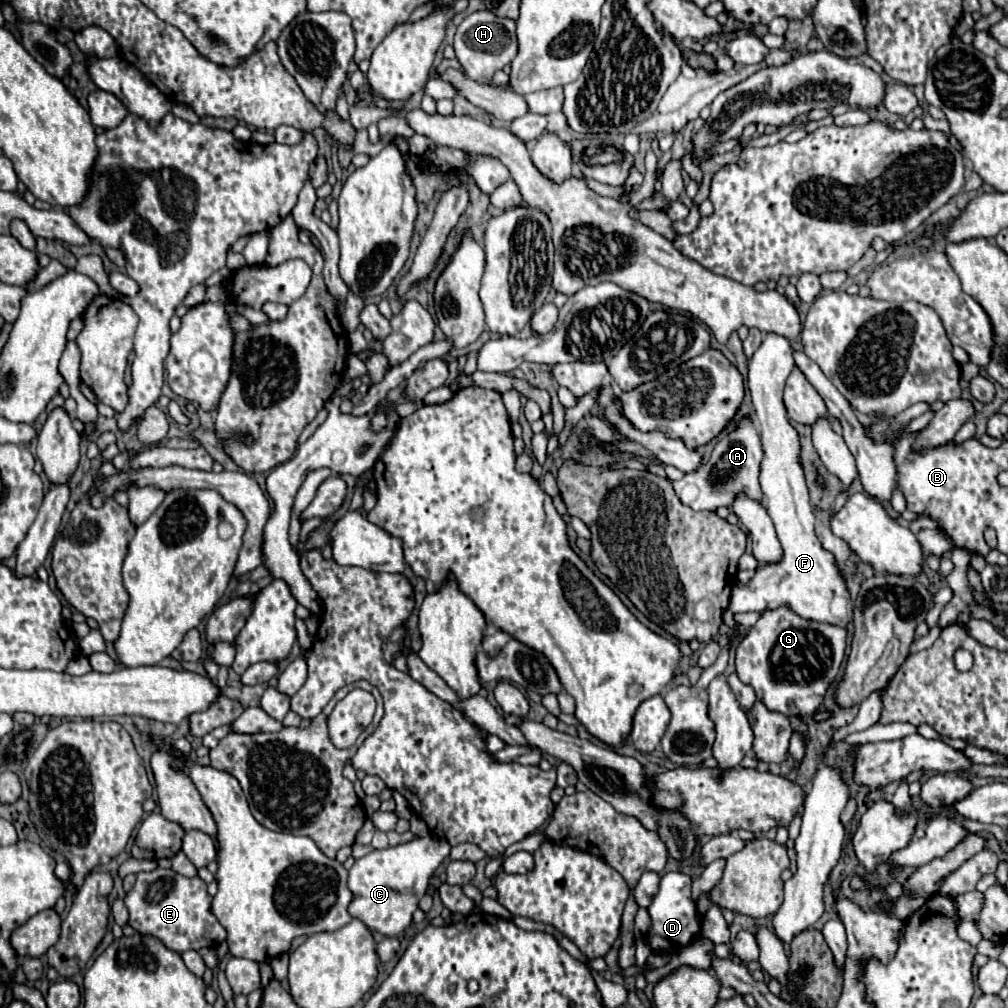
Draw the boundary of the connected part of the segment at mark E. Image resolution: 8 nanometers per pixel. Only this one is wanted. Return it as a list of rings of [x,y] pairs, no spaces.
[[[156,868],[152,872],[138,872],[132,892],[124,898],[130,912],[130,926],[138,934],[158,938],[166,948],[182,954],[186,950],[198,950],[204,946],[216,948],[224,938],[226,930],[212,914],[212,896],[206,892],[206,884],[194,876],[186,878],[174,870]]]

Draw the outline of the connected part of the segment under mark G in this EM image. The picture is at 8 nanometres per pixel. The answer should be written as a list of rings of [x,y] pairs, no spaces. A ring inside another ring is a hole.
[[[778,608],[762,612],[762,618],[756,622],[756,626],[752,626],[750,632],[740,640],[736,648],[736,672],[744,684],[750,684],[756,690],[756,696],[770,710],[782,712],[786,716],[802,716],[812,714],[818,708],[818,702],[822,702],[828,684],[832,684],[840,672],[844,652],[846,652],[844,628],[806,620],[790,612],[788,608]]]

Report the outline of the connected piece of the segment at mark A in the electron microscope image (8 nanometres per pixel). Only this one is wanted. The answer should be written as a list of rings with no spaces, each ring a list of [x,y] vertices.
[[[744,416],[732,432],[722,432],[718,436],[718,442],[714,446],[710,460],[704,462],[700,470],[686,474],[682,480],[672,482],[672,486],[678,498],[692,510],[716,510],[720,506],[730,508],[732,498],[738,492],[746,492],[750,498],[762,500],[762,490],[758,484],[760,460],[762,460],[760,434],[756,430],[756,424],[752,422],[752,416]]]

